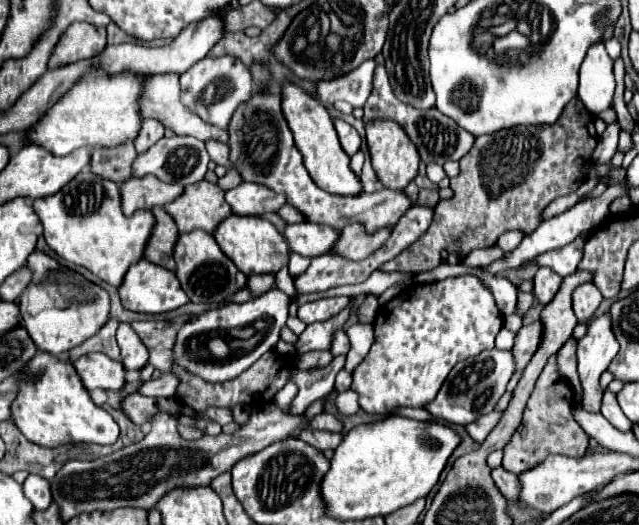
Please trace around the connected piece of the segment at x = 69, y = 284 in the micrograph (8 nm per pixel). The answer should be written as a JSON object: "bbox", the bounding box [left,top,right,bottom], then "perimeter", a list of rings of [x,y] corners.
{"bbox":[25,252,109,354],"perimeter":[[[33,252],[29,256],[27,266],[33,270],[33,284],[41,286],[43,290],[47,290],[49,296],[53,298],[61,298],[63,304],[51,308],[51,310],[43,310],[35,316],[25,314],[25,328],[31,336],[31,340],[35,342],[37,350],[41,352],[49,352],[49,354],[61,354],[67,352],[79,344],[83,344],[87,338],[95,336],[105,322],[109,320],[109,294],[105,288],[85,280],[81,274],[57,264],[57,260],[53,260],[51,256],[43,254],[43,252]]]}

